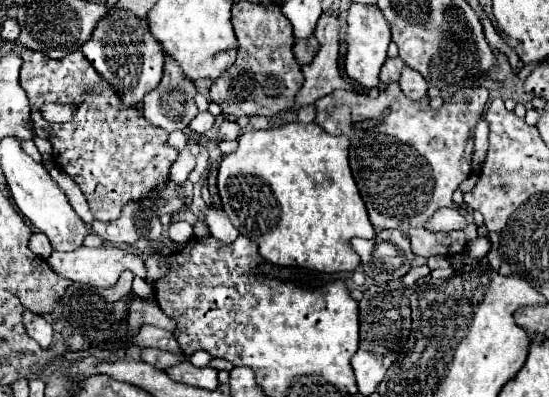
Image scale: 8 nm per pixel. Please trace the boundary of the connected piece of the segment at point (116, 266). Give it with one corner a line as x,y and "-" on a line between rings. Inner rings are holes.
105,243
101,247
77,247
75,251
69,251
69,253
53,251
51,257
47,259
47,263
61,277
65,277
69,281
77,281
77,283
87,283
87,285
93,285
93,287
111,287
111,285
115,285
121,271
125,270
131,271
135,276
142,279
147,276
142,259
139,259
137,255
127,253
121,247
111,245
111,243

